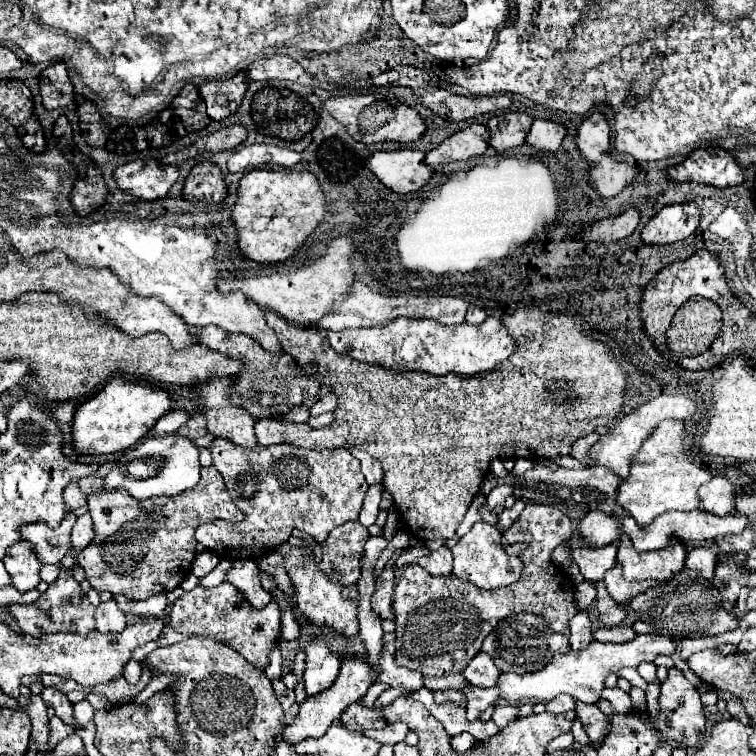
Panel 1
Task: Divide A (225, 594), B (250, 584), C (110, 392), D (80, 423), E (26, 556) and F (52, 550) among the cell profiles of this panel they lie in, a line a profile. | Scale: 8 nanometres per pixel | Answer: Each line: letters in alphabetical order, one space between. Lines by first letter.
A
B
C D
E
F

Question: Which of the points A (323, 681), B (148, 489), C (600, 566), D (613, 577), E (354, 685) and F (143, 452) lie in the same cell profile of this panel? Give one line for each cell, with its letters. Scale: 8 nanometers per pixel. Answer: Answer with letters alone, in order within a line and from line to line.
A
B F
C
D
E

